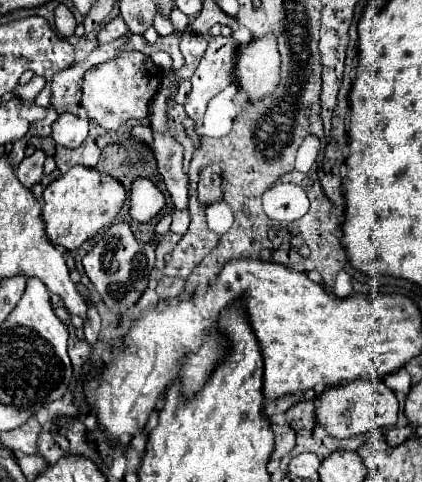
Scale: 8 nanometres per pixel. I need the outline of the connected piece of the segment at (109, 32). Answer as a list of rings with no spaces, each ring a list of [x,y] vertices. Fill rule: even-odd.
[[[115,17],[111,23],[107,23],[101,31],[99,31],[99,43],[107,43],[107,41],[113,41],[113,39],[119,39],[123,35],[127,35],[127,25],[123,23],[121,17]]]

